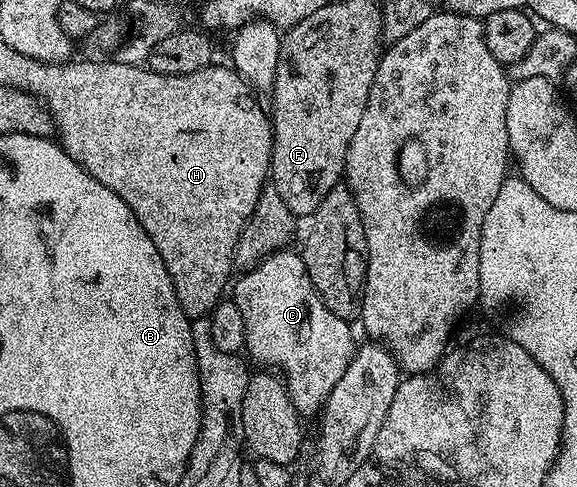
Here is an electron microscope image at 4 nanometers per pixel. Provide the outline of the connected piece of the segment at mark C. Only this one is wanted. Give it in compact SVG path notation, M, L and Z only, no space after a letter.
M291 252L274 253L266 257L260 265L246 270L240 276L243 278L234 282L236 285L233 300L245 319L246 356L259 364L256 366L278 371L287 386L287 393L293 399L293 407L304 418L314 418L326 403L329 391L337 387L337 379L345 375L345 367L349 367L355 354L357 340L351 334L352 326L349 322L333 315L333 311L325 307L321 295L317 295L313 279L309 279L309 271L305 271L302 256L298 252Z

